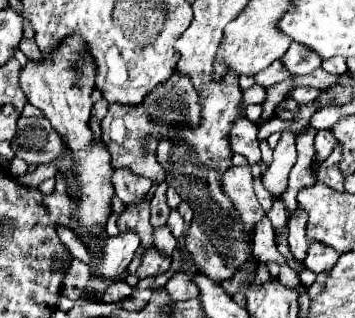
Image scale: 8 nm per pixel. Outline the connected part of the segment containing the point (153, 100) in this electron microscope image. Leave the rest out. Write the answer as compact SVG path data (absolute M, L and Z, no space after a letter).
M173 72L167 82L159 84L159 88L147 94L147 100L143 100L143 104L137 106L111 104L101 124L103 126L101 140L103 144L107 144L107 150L111 152L113 168L131 168L139 176L147 176L153 182L163 182L167 178L167 172L157 160L159 142L163 138L169 138L171 132L195 128L197 124L201 124L199 94L195 92L189 76Z

